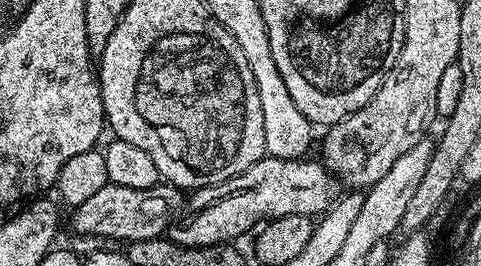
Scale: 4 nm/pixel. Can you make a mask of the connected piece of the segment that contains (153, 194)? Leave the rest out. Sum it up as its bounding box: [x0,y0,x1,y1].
[71,181,185,244]

